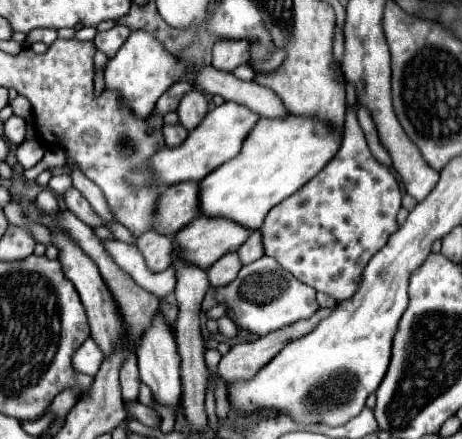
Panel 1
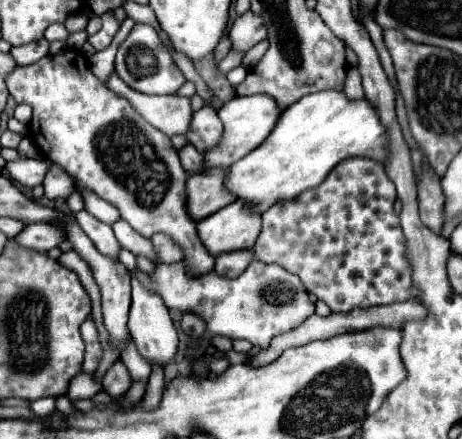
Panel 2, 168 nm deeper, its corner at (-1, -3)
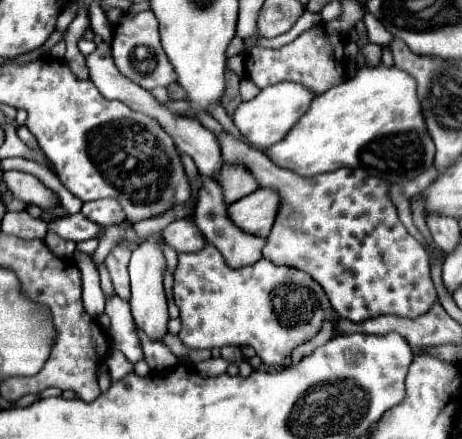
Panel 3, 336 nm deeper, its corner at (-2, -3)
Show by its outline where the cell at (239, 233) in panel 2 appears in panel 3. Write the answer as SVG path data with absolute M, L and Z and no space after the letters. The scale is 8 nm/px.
M259 188L253 194L229 206L229 216L239 228L249 230L251 234L263 238L269 236L277 212L279 212L279 194L265 188Z

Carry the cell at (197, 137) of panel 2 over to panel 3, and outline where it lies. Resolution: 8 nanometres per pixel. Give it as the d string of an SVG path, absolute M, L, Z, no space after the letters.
M227 132L219 134L217 140L221 144L221 152L227 164L239 162L247 166L263 188L275 188L281 196L281 210L263 248L263 258L311 274L323 286L323 290L327 290L331 306L339 318L345 318L355 324L361 324L369 318L377 318L383 314L417 318L433 306L433 302L437 300L437 292L431 280L429 256L425 248L405 230L403 224L399 228L397 210L387 196L387 182L367 174L361 168L339 168L335 172L317 174L315 178L299 178L295 172L275 166L265 154L235 140Z

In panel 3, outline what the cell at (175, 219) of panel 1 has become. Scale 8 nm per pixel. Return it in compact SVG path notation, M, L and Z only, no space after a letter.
M227 164L221 168L219 184L223 186L225 202L229 202L229 204L233 204L235 200L239 200L259 188L259 182L255 182L255 178L251 178L251 174L247 174L247 170L243 170L243 166L227 166Z

